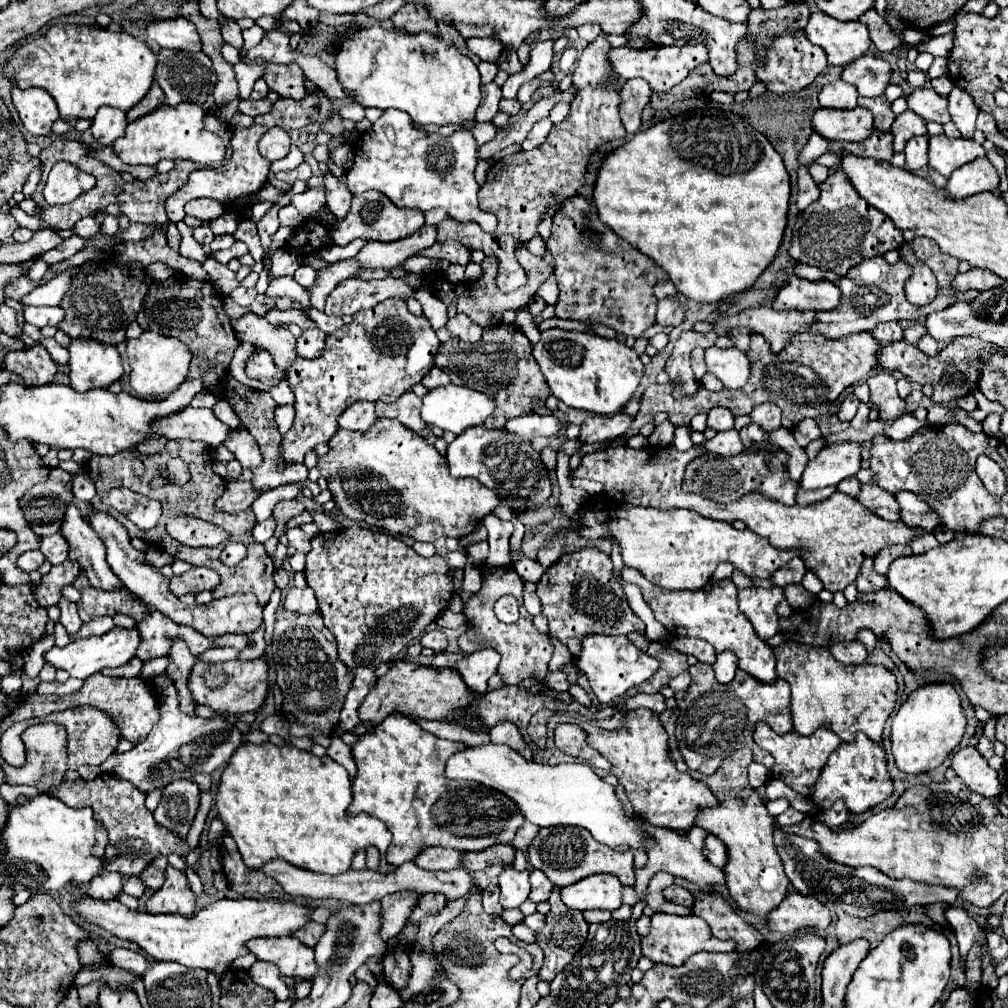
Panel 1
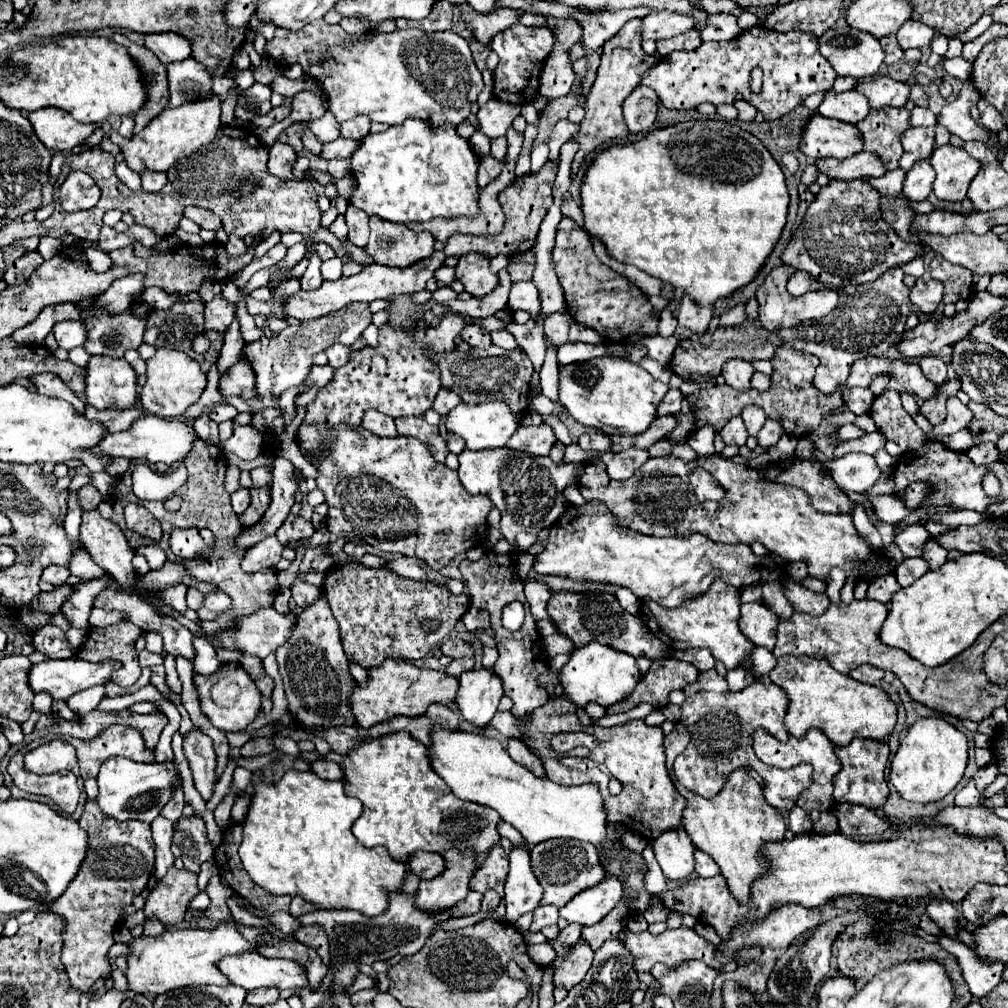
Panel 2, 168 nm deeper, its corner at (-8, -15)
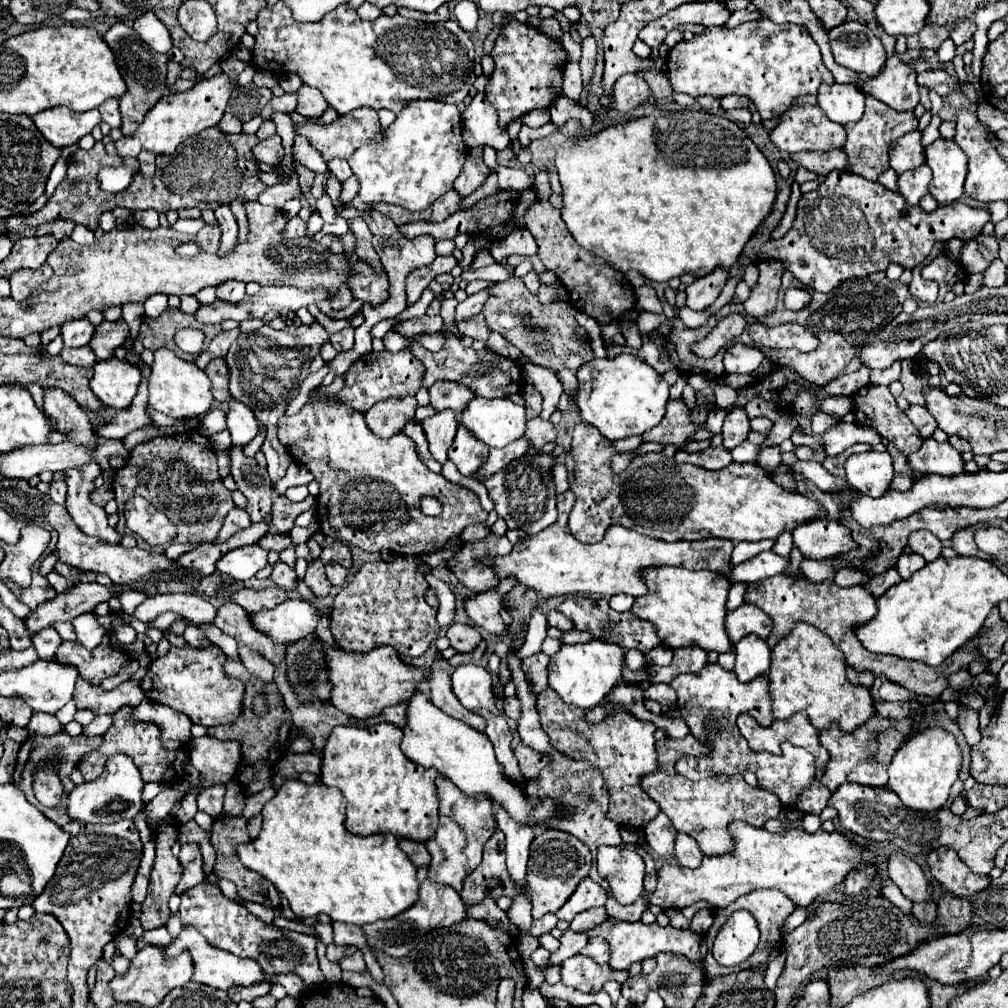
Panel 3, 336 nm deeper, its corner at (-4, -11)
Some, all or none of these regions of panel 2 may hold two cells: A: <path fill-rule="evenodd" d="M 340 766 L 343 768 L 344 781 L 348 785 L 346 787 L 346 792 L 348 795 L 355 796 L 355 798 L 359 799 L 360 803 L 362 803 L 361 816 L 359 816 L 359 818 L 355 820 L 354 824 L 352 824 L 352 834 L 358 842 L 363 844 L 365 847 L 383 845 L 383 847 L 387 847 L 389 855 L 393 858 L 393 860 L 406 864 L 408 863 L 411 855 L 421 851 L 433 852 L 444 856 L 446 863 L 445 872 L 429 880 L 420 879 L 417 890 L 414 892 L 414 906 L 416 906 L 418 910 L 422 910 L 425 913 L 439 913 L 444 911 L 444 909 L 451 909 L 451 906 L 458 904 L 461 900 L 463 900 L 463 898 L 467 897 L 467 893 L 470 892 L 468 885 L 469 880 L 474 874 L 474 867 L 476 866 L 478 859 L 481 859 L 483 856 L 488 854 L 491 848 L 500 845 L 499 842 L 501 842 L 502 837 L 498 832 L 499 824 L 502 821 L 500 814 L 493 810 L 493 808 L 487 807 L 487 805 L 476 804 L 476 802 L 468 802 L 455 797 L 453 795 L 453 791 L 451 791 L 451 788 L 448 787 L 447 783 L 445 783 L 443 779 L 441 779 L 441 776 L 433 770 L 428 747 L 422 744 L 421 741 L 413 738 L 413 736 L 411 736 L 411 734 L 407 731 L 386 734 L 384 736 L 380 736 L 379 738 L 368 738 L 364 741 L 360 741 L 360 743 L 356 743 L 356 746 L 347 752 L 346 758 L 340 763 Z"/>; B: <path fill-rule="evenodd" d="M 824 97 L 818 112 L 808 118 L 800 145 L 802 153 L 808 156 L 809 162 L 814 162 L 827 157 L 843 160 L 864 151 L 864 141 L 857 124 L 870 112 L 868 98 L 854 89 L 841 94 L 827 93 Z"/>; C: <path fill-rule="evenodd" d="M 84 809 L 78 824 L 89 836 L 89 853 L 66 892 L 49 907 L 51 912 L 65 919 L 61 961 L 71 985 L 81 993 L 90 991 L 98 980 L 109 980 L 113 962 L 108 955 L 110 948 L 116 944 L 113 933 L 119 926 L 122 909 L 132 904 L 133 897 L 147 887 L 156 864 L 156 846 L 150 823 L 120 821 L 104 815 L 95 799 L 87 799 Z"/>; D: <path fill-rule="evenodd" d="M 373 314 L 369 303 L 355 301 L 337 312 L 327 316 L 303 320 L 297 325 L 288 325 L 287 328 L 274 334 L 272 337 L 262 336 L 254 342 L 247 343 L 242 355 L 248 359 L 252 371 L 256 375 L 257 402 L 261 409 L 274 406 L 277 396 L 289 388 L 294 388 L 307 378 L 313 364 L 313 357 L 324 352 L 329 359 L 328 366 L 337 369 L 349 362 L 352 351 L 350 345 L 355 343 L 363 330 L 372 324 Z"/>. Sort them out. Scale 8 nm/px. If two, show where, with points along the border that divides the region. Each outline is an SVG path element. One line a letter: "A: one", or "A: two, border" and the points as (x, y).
A: two, border (442, 854), (447, 849), (452, 848), (460, 851), (468, 849), (477, 859)
B: two, border (817, 113), (837, 119), (856, 125)
C: one
D: two, border (348, 347), (345, 344), (335, 342), (331, 343), (323, 351)

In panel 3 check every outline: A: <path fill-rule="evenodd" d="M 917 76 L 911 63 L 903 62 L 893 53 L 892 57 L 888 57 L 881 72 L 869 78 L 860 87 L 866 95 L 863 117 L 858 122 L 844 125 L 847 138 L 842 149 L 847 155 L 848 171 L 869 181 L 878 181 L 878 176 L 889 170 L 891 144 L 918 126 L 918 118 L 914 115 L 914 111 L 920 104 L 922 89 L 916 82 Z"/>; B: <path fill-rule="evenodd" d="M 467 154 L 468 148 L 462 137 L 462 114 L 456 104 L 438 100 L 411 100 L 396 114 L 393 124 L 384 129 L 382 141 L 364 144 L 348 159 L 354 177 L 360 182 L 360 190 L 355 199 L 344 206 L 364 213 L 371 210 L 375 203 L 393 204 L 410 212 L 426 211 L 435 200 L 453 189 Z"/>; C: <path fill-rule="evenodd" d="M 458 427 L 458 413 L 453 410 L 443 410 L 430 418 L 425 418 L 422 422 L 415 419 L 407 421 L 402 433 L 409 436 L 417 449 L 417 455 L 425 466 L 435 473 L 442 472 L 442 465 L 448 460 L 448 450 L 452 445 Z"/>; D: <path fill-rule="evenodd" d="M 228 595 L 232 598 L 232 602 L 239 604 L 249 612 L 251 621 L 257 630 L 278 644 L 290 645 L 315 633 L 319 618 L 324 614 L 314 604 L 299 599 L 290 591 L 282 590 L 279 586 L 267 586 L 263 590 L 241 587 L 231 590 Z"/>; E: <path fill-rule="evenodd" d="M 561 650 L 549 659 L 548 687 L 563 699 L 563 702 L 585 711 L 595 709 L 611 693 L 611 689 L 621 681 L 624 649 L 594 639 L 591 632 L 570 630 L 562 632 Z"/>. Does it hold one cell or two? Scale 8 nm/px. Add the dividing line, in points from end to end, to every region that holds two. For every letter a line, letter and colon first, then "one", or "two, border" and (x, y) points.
A: two, border (866, 96), (871, 95), (898, 111), (913, 111)
B: one
C: two, border (420, 422), (425, 434), (428, 450), (442, 464)
D: two, border (291, 594), (274, 607), (261, 609), (250, 615)
E: two, border (593, 639), (586, 642), (562, 644)

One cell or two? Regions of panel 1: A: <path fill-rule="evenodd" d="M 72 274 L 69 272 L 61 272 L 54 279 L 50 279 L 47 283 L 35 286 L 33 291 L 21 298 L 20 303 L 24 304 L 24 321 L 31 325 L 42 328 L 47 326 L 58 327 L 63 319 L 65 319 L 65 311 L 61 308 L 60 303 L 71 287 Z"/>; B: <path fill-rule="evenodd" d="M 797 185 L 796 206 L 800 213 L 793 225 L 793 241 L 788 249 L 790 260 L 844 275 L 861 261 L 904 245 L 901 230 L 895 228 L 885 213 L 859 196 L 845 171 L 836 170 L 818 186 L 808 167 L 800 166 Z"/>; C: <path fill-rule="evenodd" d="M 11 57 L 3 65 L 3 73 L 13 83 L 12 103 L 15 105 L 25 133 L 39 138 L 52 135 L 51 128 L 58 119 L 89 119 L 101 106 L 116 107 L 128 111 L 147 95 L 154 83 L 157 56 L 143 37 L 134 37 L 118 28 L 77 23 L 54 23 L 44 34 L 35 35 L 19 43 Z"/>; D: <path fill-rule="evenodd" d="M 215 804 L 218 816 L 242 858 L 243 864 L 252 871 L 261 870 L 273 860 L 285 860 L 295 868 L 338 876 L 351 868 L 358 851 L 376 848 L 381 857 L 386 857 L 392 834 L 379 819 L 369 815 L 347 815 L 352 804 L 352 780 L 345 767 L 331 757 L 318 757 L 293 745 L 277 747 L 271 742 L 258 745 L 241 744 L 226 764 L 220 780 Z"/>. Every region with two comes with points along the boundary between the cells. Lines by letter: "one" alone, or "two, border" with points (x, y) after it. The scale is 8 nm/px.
A: two, border (24, 306), (42, 305), (59, 306)
B: two, border (818, 186), (819, 193), (817, 196), (800, 212)
C: two, border (13, 85), (19, 88), (32, 86), (42, 88), (55, 101), (58, 112), (62, 117)
D: one

